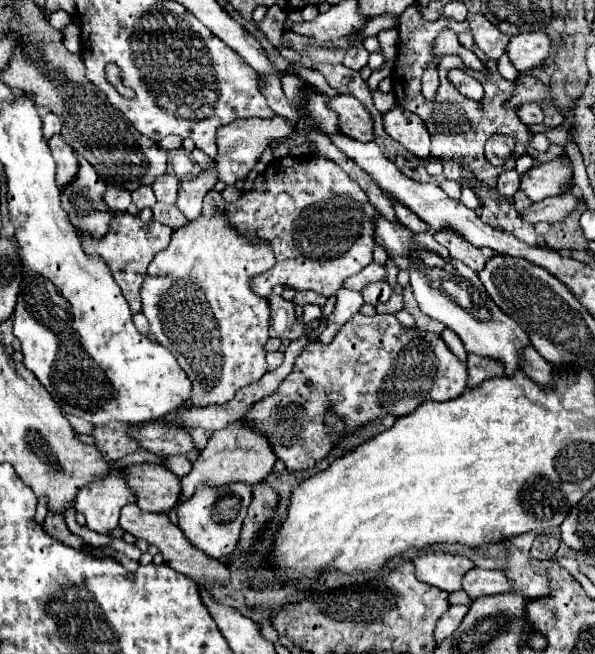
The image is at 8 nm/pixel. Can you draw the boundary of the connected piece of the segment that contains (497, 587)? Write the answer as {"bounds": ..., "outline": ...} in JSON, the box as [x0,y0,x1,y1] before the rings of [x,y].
{"bounds":[462,567,512,601],"outline":[[[474,567],[464,575],[462,579],[462,589],[468,593],[472,601],[484,595],[496,595],[496,593],[508,593],[512,591],[508,579],[500,571],[486,571],[480,567]]]}

